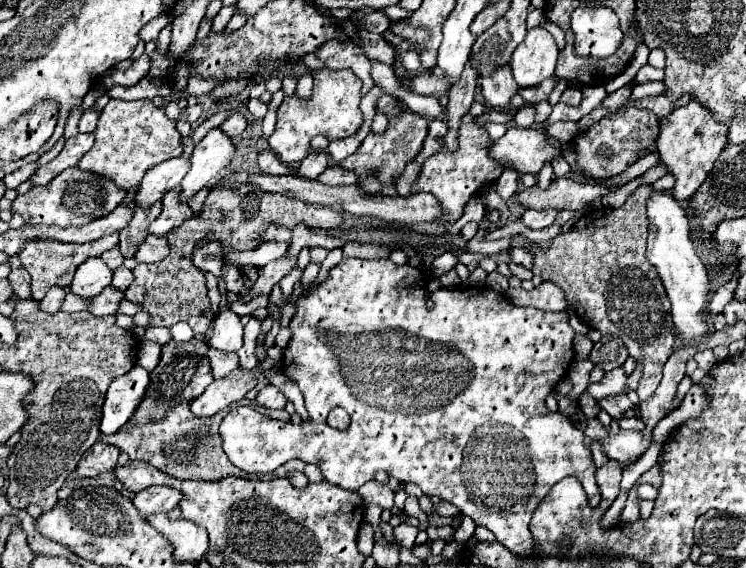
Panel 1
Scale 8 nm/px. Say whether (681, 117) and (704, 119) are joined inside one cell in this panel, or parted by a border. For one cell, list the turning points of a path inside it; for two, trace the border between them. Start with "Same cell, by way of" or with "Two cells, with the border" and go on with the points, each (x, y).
Same cell, by way of (694, 110)

